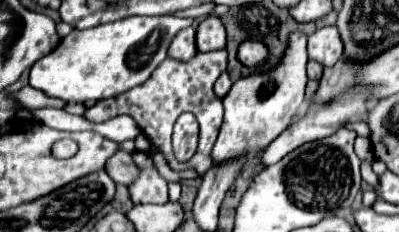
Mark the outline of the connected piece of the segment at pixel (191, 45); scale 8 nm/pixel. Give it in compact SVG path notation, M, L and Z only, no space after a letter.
M192 27L180 31L174 37L174 41L168 49L168 57L180 59L180 61L190 61L196 53L198 53L198 49L196 49L196 31Z

